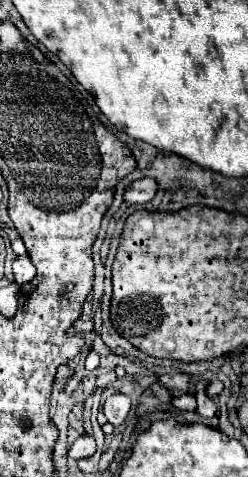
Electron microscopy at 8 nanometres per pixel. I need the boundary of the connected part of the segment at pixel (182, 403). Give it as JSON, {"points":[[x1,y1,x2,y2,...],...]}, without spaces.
{"points":[[185,393,185,395,179,395,179,397,173,397,173,407,179,409,179,411,193,411,197,407,195,395]]}

